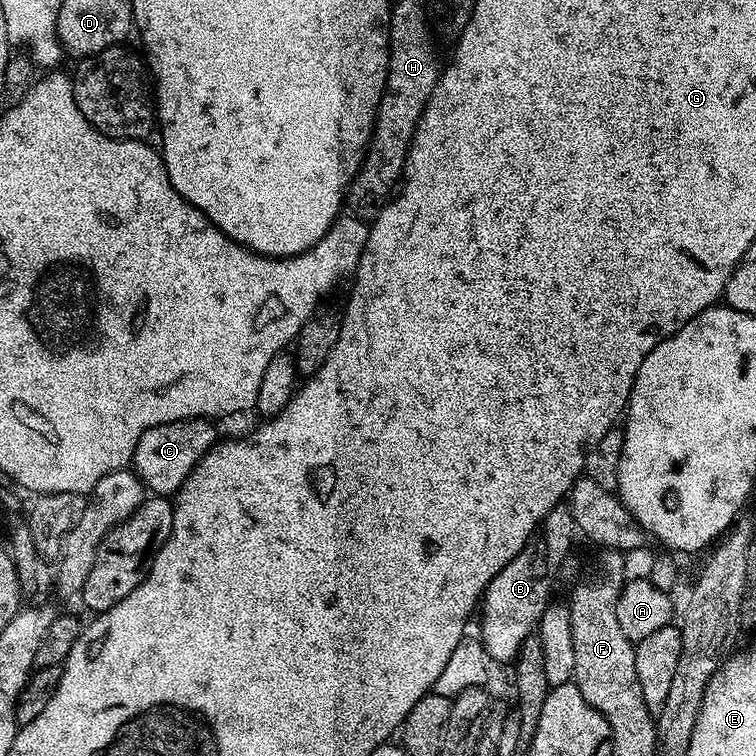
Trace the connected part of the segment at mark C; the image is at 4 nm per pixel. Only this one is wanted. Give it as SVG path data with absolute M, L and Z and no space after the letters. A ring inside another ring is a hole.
M211 419L179 420L166 422L153 428L148 428L138 438L138 446L134 446L131 471L142 481L149 493L158 496L175 497L186 478L198 466L202 457L217 443L216 428Z

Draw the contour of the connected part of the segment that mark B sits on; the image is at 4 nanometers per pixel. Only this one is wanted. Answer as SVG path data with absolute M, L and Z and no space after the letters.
M557 506L546 514L528 545L488 584L478 612L478 635L488 652L489 661L515 661L522 642L537 631L542 614L553 599L552 583L564 564L564 555L572 548L572 539L577 536L578 529L569 509Z

